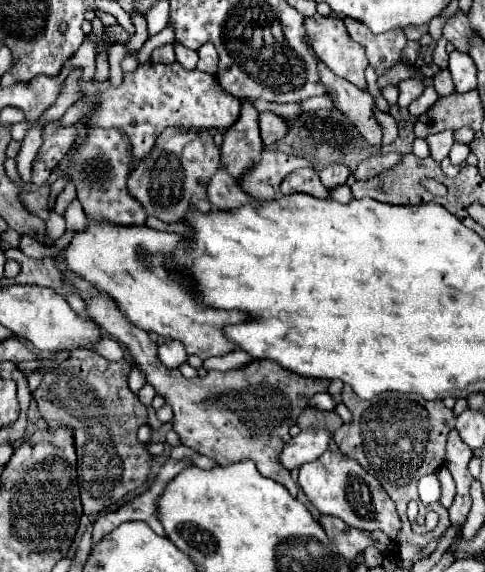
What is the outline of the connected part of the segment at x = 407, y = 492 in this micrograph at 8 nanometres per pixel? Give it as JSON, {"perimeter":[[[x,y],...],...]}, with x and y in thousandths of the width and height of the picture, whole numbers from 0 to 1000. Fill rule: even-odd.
{"perimeter":[[[720,673],[707,677],[707,705],[728,726],[728,736],[707,750],[687,757],[687,771],[699,788],[732,802],[753,816],[814,876],[827,925],[819,935],[823,949],[847,949],[860,960],[880,956],[889,942],[909,939],[926,921],[926,907],[909,907],[897,928],[880,935],[860,935],[847,928],[843,907],[835,900],[839,879],[860,876],[860,841],[880,827],[897,827],[918,809],[918,774],[930,750],[938,750],[934,719],[913,708],[913,701],[872,701],[856,687],[786,687],[761,701],[740,698]]]}

